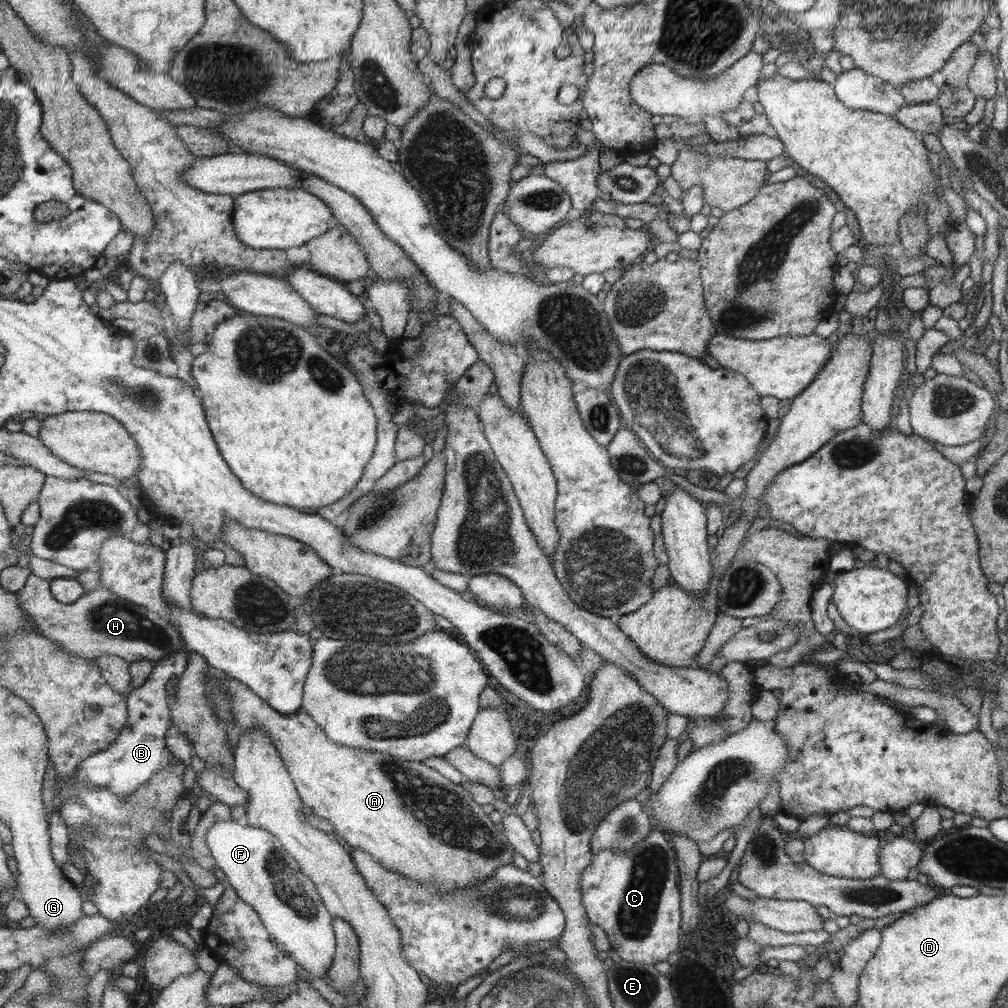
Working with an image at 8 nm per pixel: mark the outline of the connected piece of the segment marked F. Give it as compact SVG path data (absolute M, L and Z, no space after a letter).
M224 820L213 822L207 830L206 843L215 859L215 868L219 877L226 880L236 891L244 903L247 903L260 917L265 930L272 935L273 940L283 946L283 952L296 962L297 969L305 969L315 977L327 978L329 966L335 954L335 936L332 930L333 917L328 913L323 900L320 899L312 879L300 870L300 865L281 846L280 839L263 829L249 826L244 821Z

